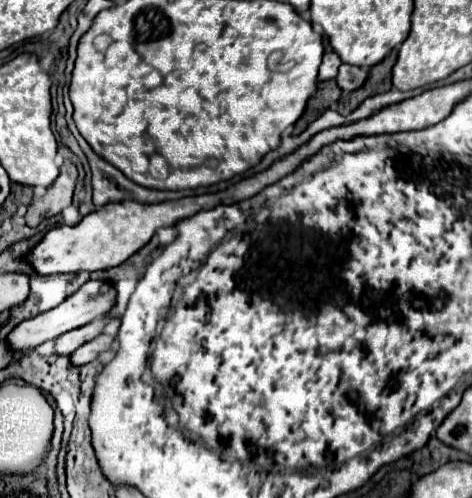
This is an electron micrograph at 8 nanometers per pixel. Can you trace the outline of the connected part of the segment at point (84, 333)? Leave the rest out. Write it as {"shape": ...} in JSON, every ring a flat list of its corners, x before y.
{"shape":[[104,315,104,317,92,321,92,323,84,325,84,327,78,327,78,329,72,329,72,331,64,333,62,337,56,339,54,353,56,355,70,355,70,353,74,353,80,345,84,345,84,343,92,341,94,337,98,337,102,333,102,329,104,329,106,323,110,323,110,317]]}

